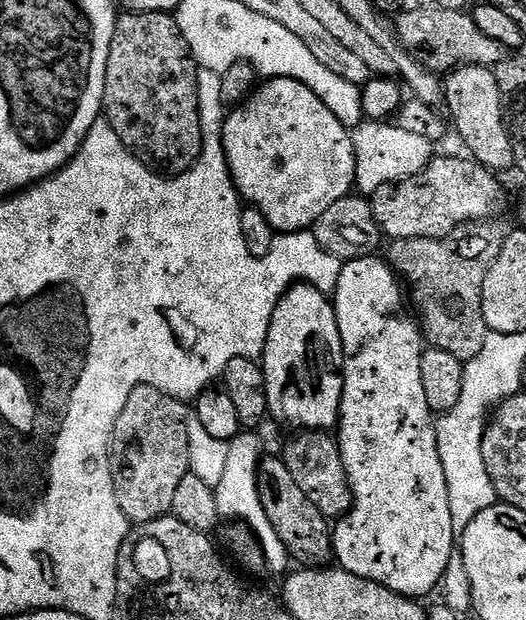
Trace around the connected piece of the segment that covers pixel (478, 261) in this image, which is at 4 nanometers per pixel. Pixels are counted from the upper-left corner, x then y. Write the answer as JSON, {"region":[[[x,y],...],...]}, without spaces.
{"region":[[[494,222],[463,224],[442,238],[396,240],[389,246],[389,263],[403,281],[410,280],[425,343],[431,348],[448,350],[460,361],[471,360],[484,350],[487,327],[482,295],[484,278],[502,249],[504,232]]]}

